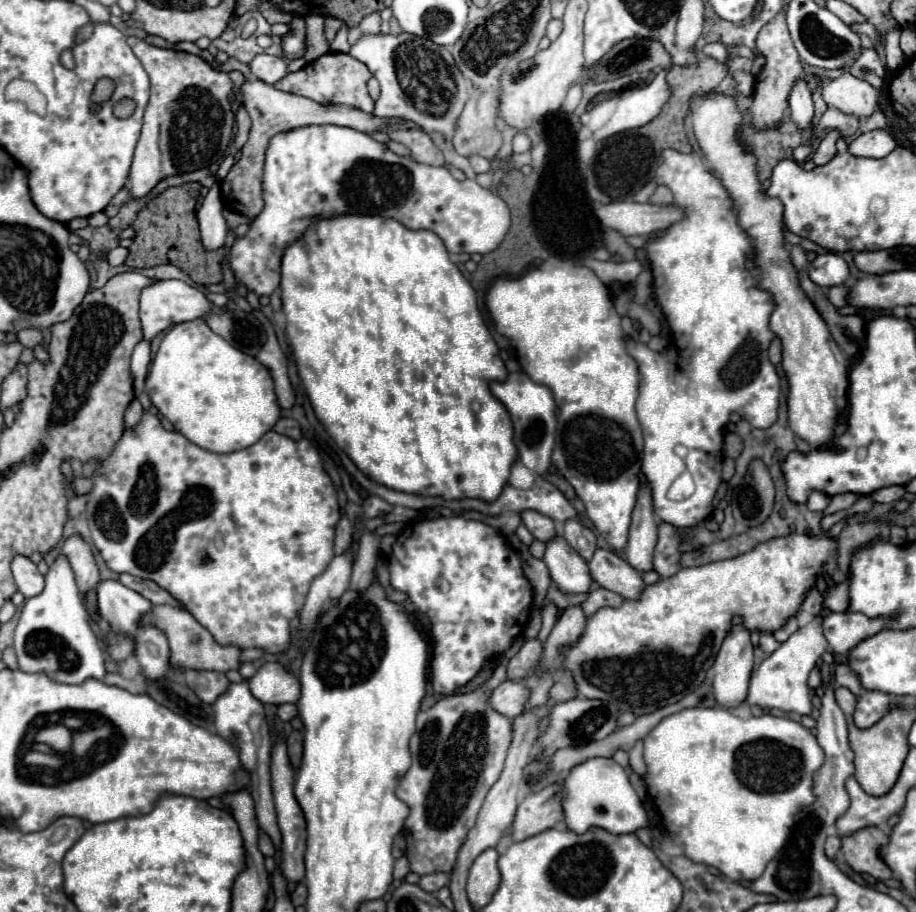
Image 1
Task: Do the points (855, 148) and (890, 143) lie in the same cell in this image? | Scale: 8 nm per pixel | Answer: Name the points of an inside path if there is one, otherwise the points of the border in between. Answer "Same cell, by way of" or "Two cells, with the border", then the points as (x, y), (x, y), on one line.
Same cell, by way of (873, 150)

